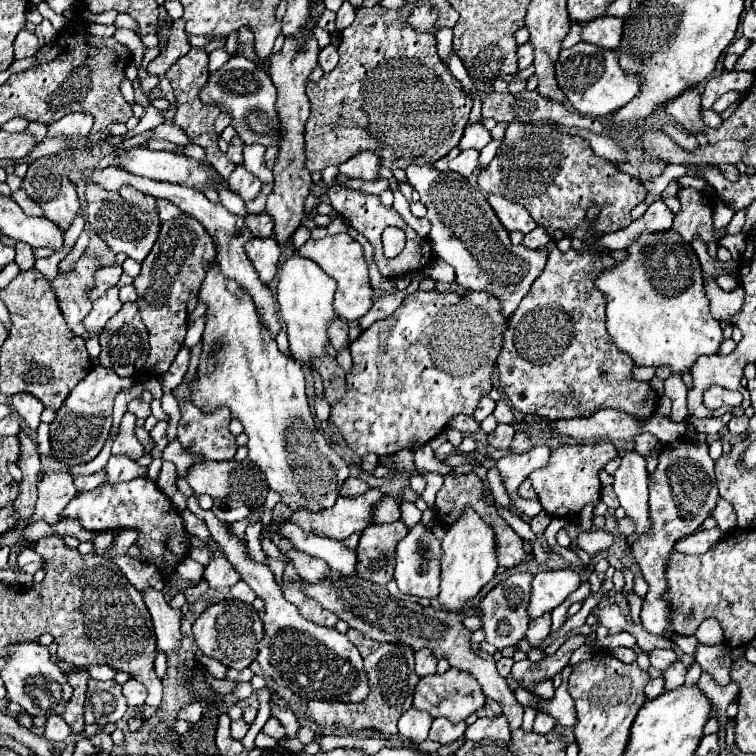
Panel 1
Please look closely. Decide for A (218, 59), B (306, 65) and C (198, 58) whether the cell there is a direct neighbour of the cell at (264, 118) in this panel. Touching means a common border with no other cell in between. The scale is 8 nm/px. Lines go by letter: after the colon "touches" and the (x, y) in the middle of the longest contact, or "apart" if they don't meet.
A: touches (221, 66)
B: touches (275, 107)
C: touches (207, 102)

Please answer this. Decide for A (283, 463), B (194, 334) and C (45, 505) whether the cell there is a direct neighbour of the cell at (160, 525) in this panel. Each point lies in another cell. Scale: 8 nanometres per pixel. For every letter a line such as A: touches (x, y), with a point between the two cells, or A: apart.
A: apart
B: apart
C: touches (67, 504)

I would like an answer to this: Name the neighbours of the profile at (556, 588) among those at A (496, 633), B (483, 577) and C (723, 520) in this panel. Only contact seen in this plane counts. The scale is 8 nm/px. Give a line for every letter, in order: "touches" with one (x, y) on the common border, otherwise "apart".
A: touches (529, 598)
B: apart
C: apart

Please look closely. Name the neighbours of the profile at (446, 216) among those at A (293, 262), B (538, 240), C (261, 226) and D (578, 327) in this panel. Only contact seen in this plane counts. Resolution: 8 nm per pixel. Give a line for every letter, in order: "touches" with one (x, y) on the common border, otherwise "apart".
A: apart
B: touches (532, 248)
C: apart
D: touches (530, 287)

